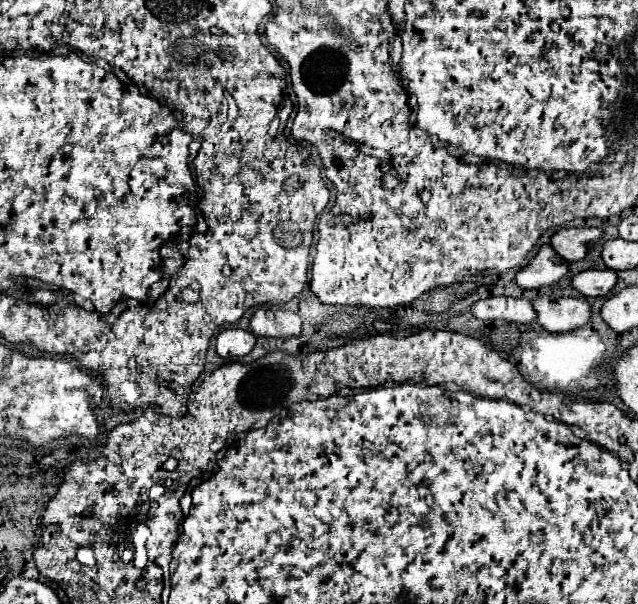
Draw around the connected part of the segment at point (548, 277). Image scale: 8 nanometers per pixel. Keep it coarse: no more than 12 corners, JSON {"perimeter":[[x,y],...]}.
{"perimeter":[[551,244],[517,274],[521,288],[543,288],[569,272]]}

